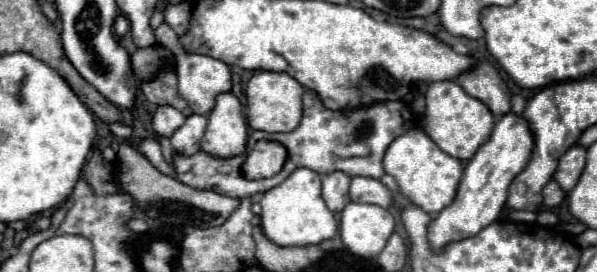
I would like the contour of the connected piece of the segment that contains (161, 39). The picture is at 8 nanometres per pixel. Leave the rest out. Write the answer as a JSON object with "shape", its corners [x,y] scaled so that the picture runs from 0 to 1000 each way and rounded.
{"shape":[[[273,85],[270,99],[260,107],[260,136],[263,136],[263,158],[280,173],[290,210],[293,210],[293,261],[296,261],[296,283],[300,283],[300,342],[303,357],[317,379],[317,393],[323,401],[323,415],[330,423],[347,423],[357,386],[360,386],[360,357],[367,342],[377,342],[377,335],[387,335],[387,254],[384,239],[377,239],[374,224],[367,217],[357,217],[350,202],[330,202],[330,195],[313,195],[300,151],[300,136],[293,129],[293,114]]]}

